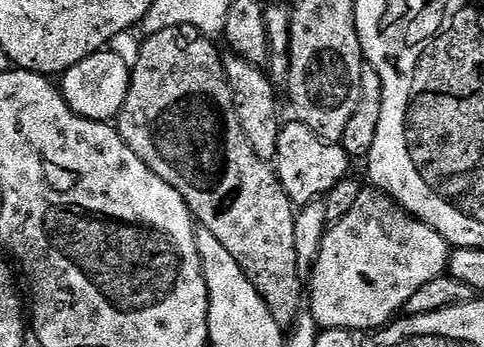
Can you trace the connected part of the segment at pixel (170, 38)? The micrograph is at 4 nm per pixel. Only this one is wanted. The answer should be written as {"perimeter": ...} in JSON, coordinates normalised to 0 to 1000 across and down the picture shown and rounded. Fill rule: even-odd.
{"perimeter":[[[357,75],[349,86],[333,86],[333,98],[302,107],[293,121],[298,127],[287,138],[287,164],[271,184],[271,233],[267,271],[258,271],[258,305],[250,305],[242,337],[246,392],[262,412],[267,432],[275,432],[275,444],[283,444],[283,455],[291,455],[291,467],[300,467],[300,478],[308,478],[308,490],[324,501],[324,513],[349,524],[349,536],[357,536],[357,548],[374,559],[374,571],[405,637],[417,654],[428,657],[432,674],[440,674],[440,686],[448,686],[448,697],[457,697],[457,709],[465,709],[465,720],[481,732],[481,744],[490,744],[490,767],[506,778],[514,813],[523,813],[531,847],[539,847],[548,882],[556,882],[556,905],[564,905],[564,928],[572,928],[587,951],[599,948],[616,925],[618,902],[630,888],[630,784],[618,769],[614,686],[605,686],[614,611],[599,571],[589,559],[566,481],[554,464],[531,455],[523,421],[514,421],[514,398],[506,398],[506,375],[498,375],[498,352],[481,305],[477,254],[469,245],[469,216],[461,199],[461,161],[444,141],[446,118],[426,104],[421,92],[409,92],[399,75]]]}

